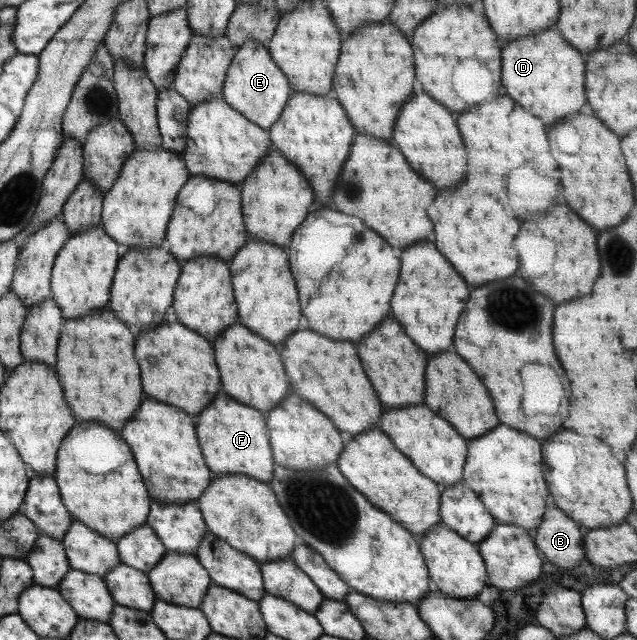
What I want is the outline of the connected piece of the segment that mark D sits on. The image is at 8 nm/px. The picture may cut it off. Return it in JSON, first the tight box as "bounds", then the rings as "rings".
{"bounds":[501,28,586,125],"rings":[[[545,28],[533,34],[519,36],[503,43],[501,47],[501,89],[523,111],[533,113],[545,125],[555,124],[559,120],[565,120],[565,116],[571,116],[579,112],[579,108],[586,102],[584,90],[585,58],[575,51],[571,45],[563,41],[563,37],[554,28]]]}

